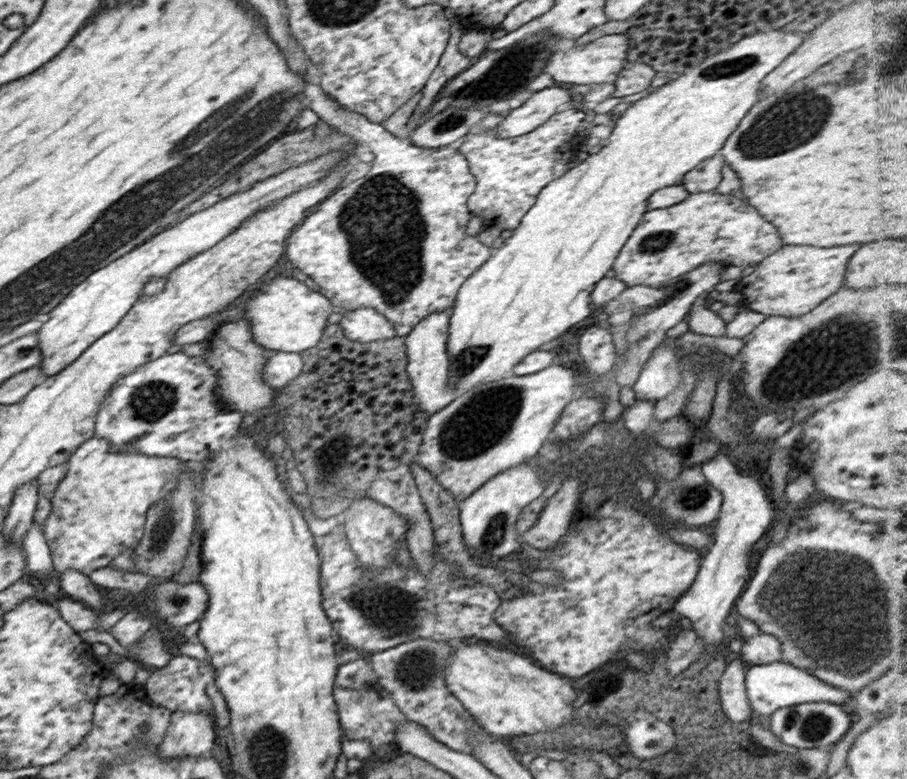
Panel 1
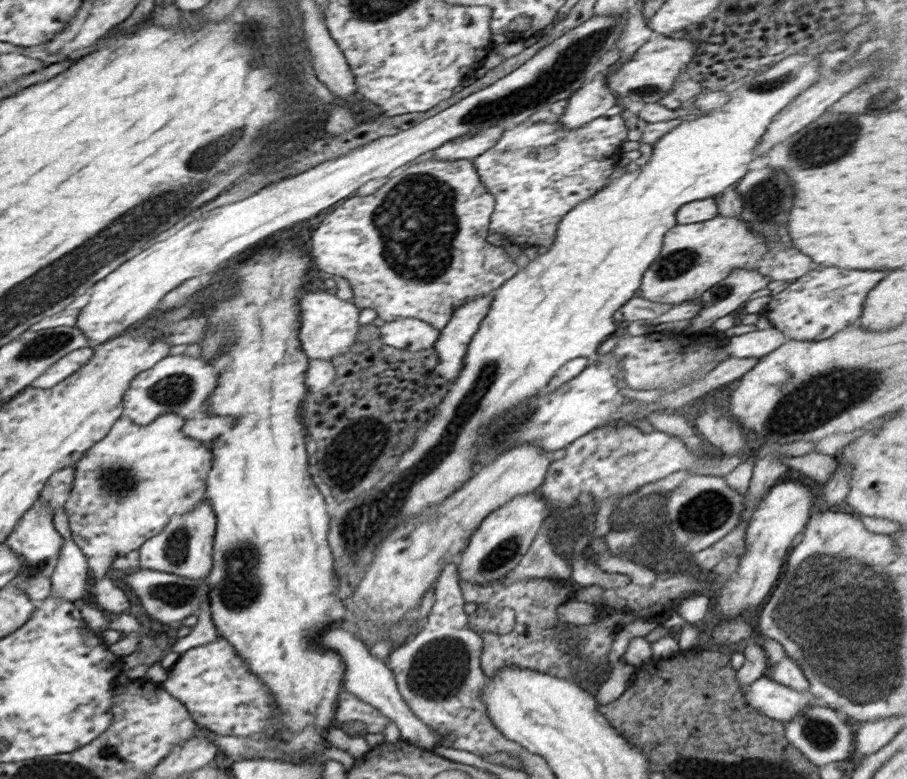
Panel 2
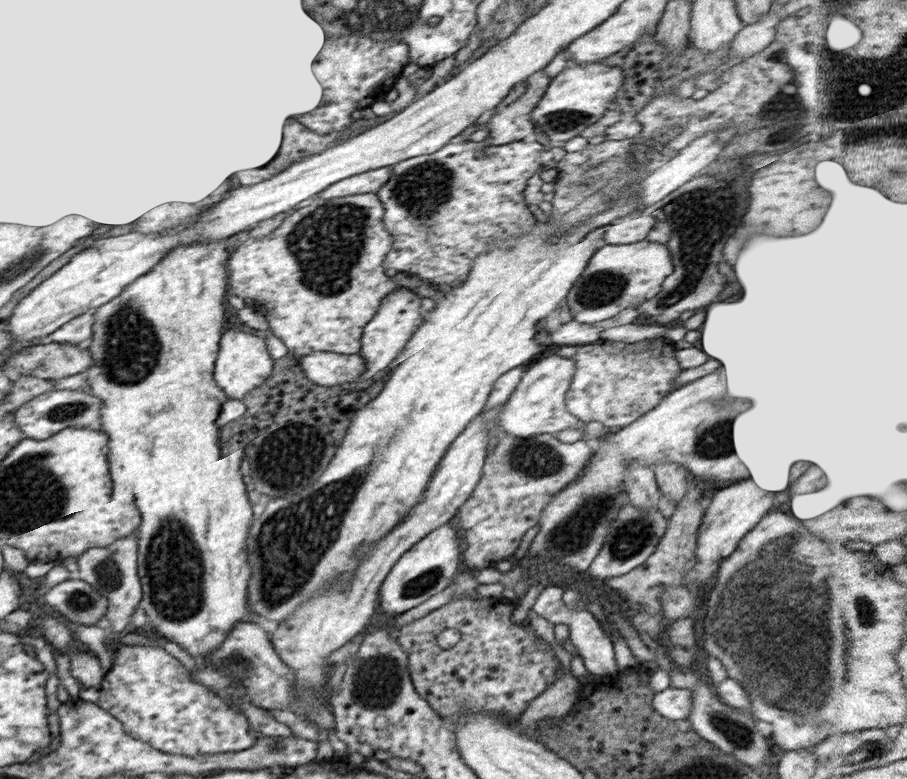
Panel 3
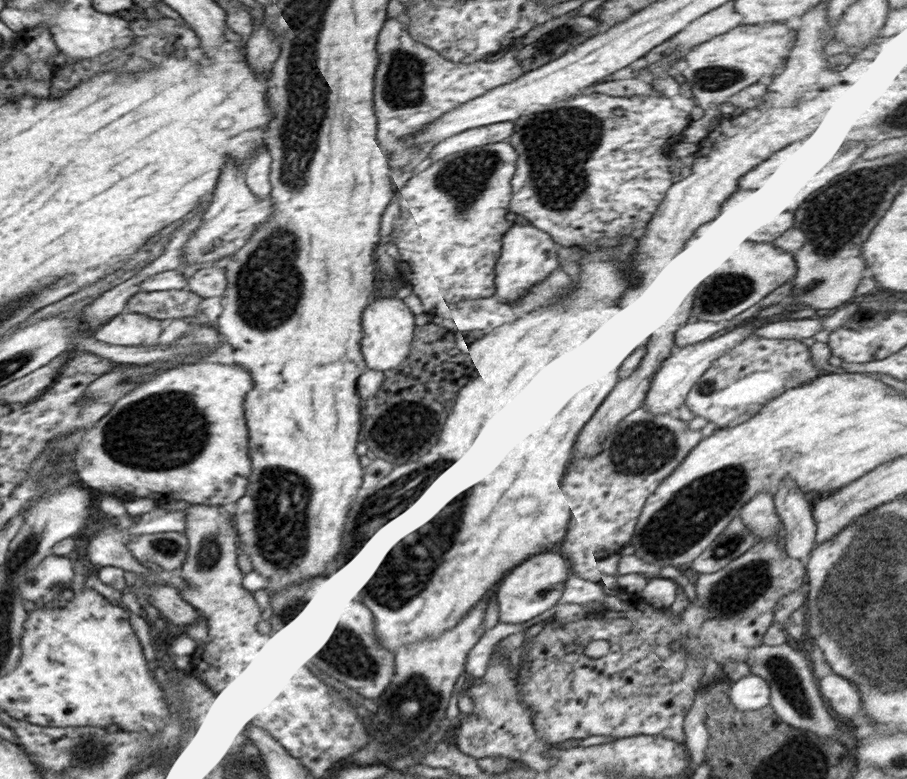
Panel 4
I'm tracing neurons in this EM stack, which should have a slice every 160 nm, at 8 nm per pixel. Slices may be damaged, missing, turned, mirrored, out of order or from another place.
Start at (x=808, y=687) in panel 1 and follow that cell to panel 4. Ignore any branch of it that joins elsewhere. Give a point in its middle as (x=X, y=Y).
(x=750, y=692)

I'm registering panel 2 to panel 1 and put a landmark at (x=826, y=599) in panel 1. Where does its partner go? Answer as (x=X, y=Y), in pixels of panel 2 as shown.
(x=840, y=615)

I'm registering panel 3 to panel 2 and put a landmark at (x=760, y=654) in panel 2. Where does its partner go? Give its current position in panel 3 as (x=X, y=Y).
(x=689, y=667)

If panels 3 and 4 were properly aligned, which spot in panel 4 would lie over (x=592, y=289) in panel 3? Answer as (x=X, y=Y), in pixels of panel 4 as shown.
(x=720, y=279)

